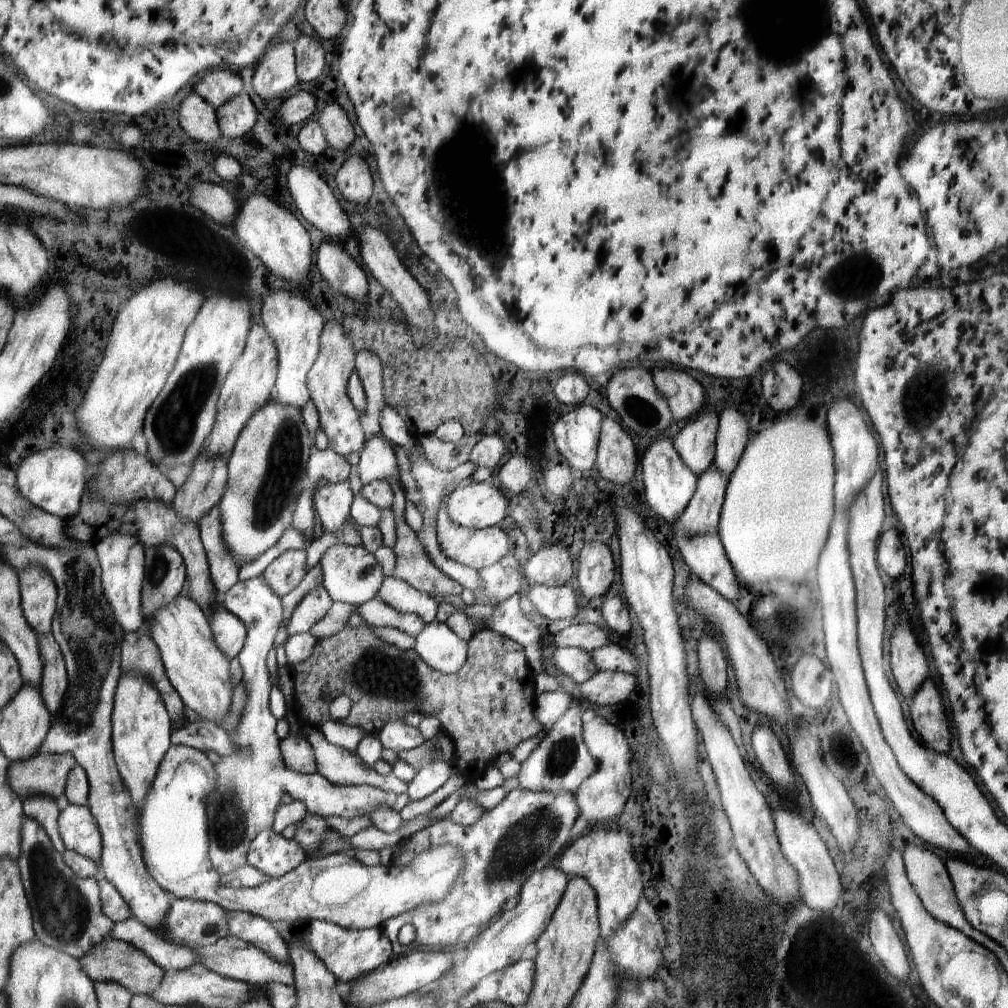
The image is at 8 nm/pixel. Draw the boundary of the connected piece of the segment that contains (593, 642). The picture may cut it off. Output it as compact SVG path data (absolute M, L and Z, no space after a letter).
M573 624L555 636L558 647L576 647L591 653L610 644L610 631L593 624Z

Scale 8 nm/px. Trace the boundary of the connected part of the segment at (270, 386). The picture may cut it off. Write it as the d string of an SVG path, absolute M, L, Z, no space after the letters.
M256 325L251 329L247 348L236 361L223 386L223 394L219 400L219 418L214 432L211 434L206 453L209 457L231 454L236 446L239 434L246 428L246 424L255 412L272 399L275 382L279 372L279 351L272 334L264 325Z

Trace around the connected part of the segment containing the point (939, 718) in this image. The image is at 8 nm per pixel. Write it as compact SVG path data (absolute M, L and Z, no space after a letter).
M931 678L926 679L914 696L909 701L913 728L917 736L924 739L932 750L946 744L944 752L948 752L950 746L950 724L948 715L944 710L944 702L936 686L932 684Z

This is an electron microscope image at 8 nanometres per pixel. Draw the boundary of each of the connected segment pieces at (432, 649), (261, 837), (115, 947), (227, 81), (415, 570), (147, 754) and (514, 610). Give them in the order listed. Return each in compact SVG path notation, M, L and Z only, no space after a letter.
M434 620L424 625L412 649L434 670L456 674L465 663L467 648L467 642L458 638L446 623Z
M272 828L256 835L247 854L247 864L270 878L283 877L306 859L306 852L299 842L286 840Z
M115 936L95 946L95 949L81 960L87 973L96 981L116 981L122 983L130 992L139 995L154 995L159 992L167 978L167 971L145 950L131 942L117 939Z
M216 70L196 84L196 92L219 108L242 90L242 80L234 72Z
M388 477L386 482L392 487L394 494L391 509L394 513L394 522L397 524L397 541L392 549L397 558L393 576L401 578L404 582L410 584L410 586L417 588L420 592L424 592L424 594L429 594L432 598L434 595L440 595L441 597L444 595L450 595L452 597L458 595L460 597L461 592L465 589L463 585L450 578L447 574L444 574L430 560L425 559L426 554L423 544L419 543L417 534L406 524L404 520L406 500L399 480L396 477Z
M132 671L121 678L117 688L113 730L115 731L115 753L120 772L139 810L142 810L144 800L151 792L160 766L163 765L164 758L174 745L172 735L175 730L175 722L163 694L144 675Z
M520 594L509 596L506 600L500 602L500 604L498 604L498 606L494 608L492 622L489 626L480 624L476 621L473 621L473 623L477 628L481 628L480 626L486 626L486 628L493 629L498 634L507 635L514 642L519 642L523 646L523 648L527 650L528 662L533 663L537 666L543 662L543 657L540 653L540 648L542 645L541 628L536 625L536 623L528 619L528 617L526 617L526 615L523 613L522 609L520 608L519 595Z

